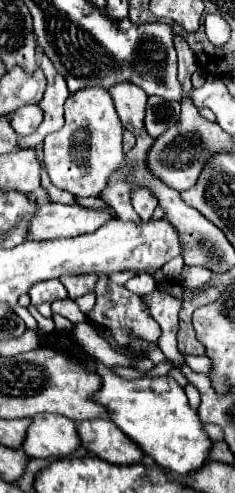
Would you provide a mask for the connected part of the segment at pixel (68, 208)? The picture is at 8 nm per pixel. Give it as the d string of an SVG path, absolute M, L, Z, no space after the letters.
M42 203L28 225L26 241L48 241L48 239L68 239L84 233L96 231L100 223L110 219L108 211L88 209L80 205L62 203Z

